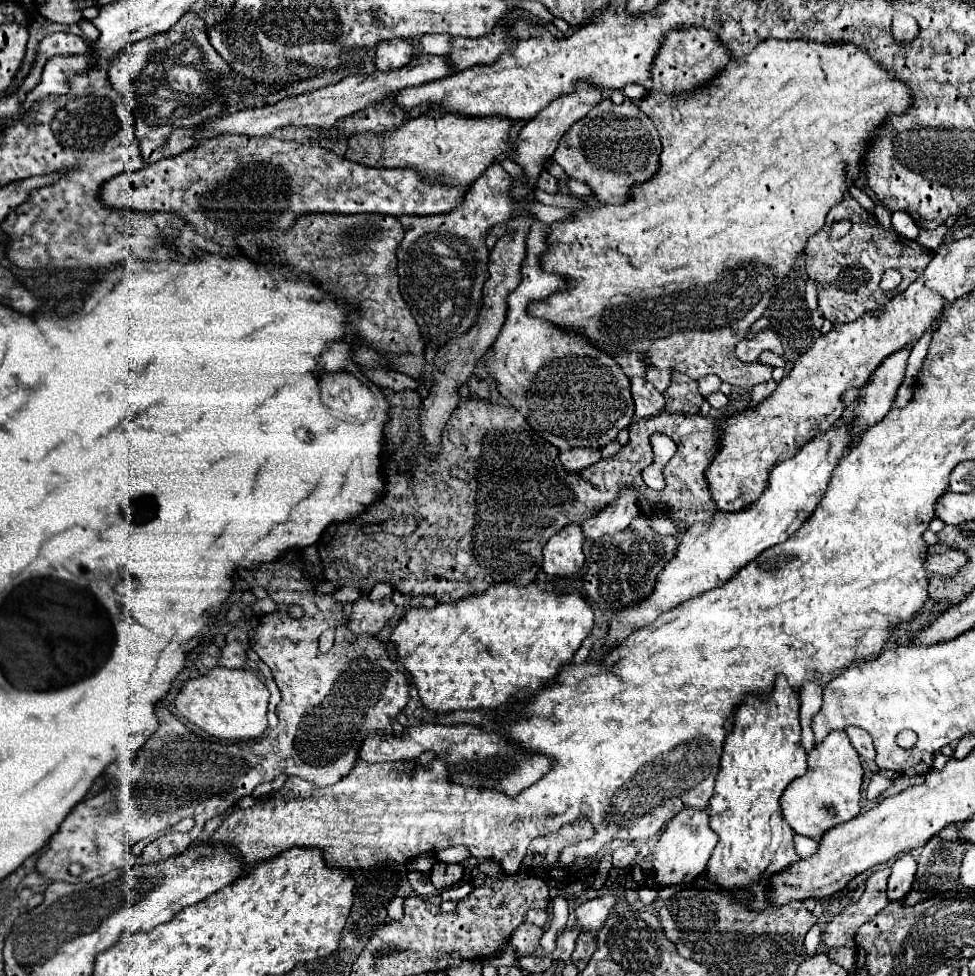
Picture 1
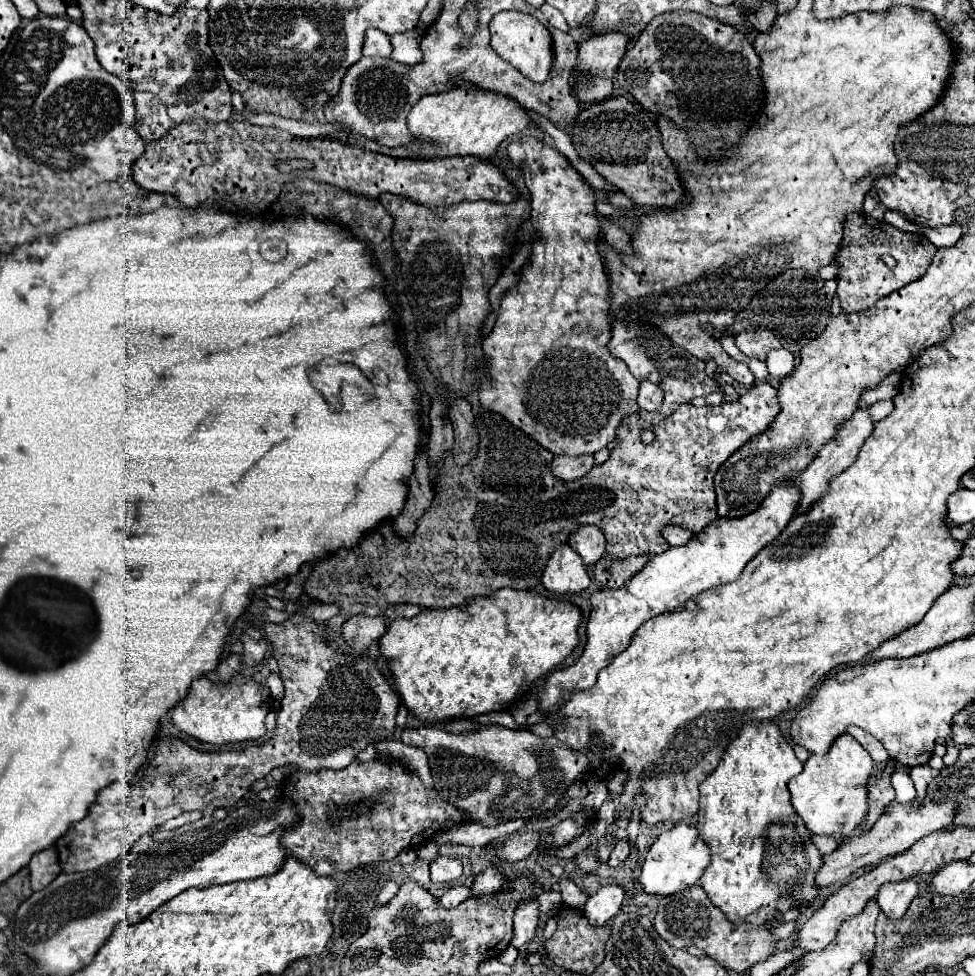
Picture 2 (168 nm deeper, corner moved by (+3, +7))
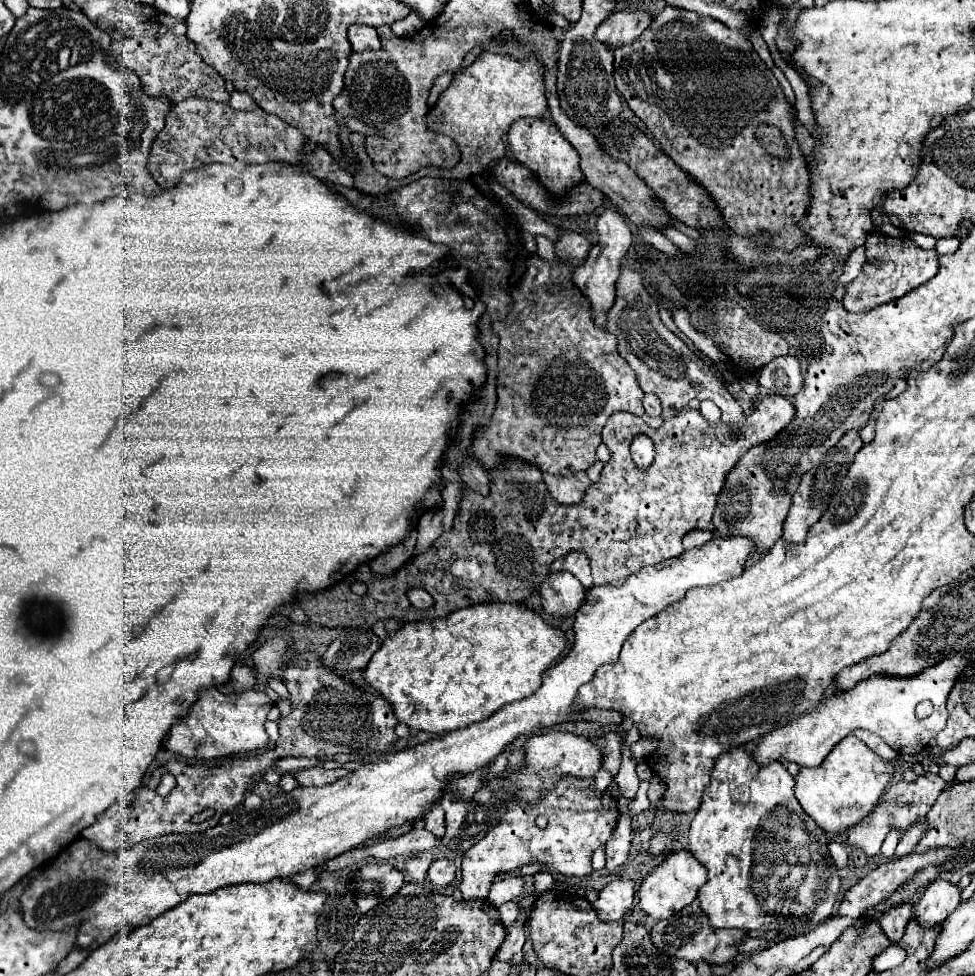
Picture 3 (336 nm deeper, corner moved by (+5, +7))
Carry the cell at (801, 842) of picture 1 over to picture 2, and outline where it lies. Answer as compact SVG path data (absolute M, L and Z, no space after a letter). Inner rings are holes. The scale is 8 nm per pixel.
M815 836L813 842L817 844L817 848L819 848L821 854L831 854L831 852L835 852L835 850L839 848L839 844L841 844L841 842L835 840L833 836Z

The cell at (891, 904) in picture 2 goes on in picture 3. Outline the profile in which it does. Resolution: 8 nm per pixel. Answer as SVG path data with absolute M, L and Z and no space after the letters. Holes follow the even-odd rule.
M905 902L901 906L891 906L889 910L885 910L879 918L879 924L881 928L885 930L887 938L893 942L899 942L901 936L903 936L903 930L905 930L905 924L913 918L913 904Z

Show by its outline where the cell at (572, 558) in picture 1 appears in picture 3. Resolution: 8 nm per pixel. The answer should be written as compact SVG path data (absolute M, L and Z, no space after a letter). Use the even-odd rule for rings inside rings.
M549 574L539 592L543 608L557 616L573 616L585 600L585 588L573 574Z

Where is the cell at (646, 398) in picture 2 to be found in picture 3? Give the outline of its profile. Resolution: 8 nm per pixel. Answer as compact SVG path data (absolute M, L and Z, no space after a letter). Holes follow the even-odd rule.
M645 394L643 408L649 416L659 416L661 414L661 404L659 404L659 398L655 394Z

